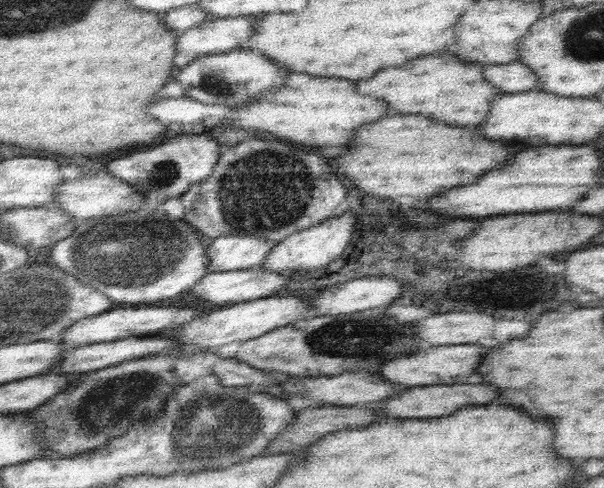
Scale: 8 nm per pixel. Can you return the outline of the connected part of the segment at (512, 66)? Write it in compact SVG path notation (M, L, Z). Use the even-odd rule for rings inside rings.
M521 62L484 67L484 77L489 84L507 94L535 90L540 79L537 73Z

